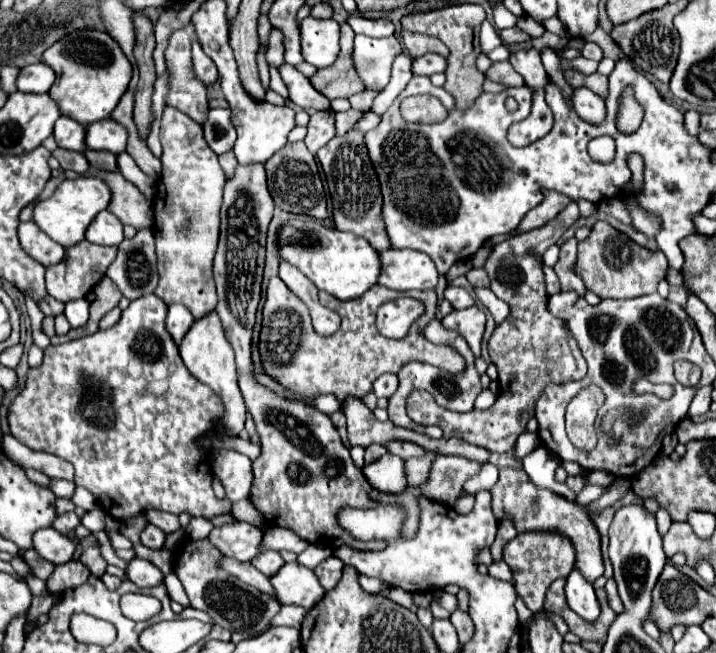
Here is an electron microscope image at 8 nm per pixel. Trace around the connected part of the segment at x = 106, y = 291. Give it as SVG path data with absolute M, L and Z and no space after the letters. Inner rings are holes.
M107 276L95 286L95 300L91 302L91 316L89 316L89 322L83 326L83 328L77 328L77 330L71 330L69 334L65 336L53 336L51 338L51 344L61 344L61 342L67 342L71 338L79 338L79 336L87 336L87 334L93 334L99 330L99 320L103 318L103 314L107 314L111 308L115 308L121 300L121 292L119 288L115 288L113 280L109 280Z

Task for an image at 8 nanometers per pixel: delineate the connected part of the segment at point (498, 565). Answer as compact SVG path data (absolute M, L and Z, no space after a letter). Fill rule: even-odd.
M504 561L493 562L488 567L488 574L497 579L513 582L513 574L510 567Z

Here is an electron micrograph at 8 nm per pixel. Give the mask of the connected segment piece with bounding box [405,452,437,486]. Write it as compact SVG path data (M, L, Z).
M427 452L427 456L423 460L405 460L405 476L407 476L407 484L421 484L427 478L431 460L435 458L435 452Z

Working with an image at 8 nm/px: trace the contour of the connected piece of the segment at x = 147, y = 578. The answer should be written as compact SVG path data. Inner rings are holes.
M133 558L127 566L127 572L125 576L135 582L137 586L141 588L147 588L147 586L155 586L155 584L161 584L163 582L163 574L157 566L153 566L149 560L141 560L141 558Z

